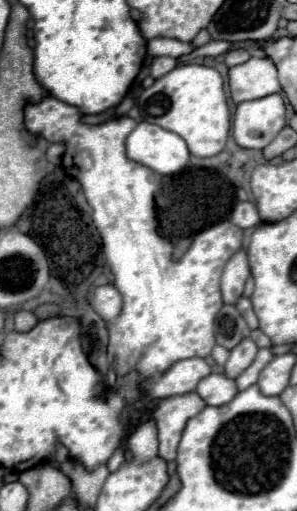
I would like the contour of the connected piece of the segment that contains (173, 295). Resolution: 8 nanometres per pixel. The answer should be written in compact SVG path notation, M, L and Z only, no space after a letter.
M45 96L39 104L27 102L25 108L25 128L47 142L63 144L65 152L63 164L73 170L75 180L81 184L87 204L93 208L93 224L97 226L103 240L103 254L113 272L113 284L123 296L123 310L119 318L109 326L109 364L113 376L125 374L129 370L137 370L145 380L155 374L163 374L173 362L193 358L193 356L209 356L215 346L215 316L223 306L223 298L219 292L219 278L227 260L241 248L243 230L235 228L229 220L223 220L203 232L197 234L197 242L185 252L185 256L177 262L171 260L171 242L157 234L155 222L155 190L159 186L161 176L147 166L141 166L127 158L125 154L125 138L137 126L137 122L129 116L117 116L113 120L101 124L85 124L81 122L83 112L71 104L55 100L53 96Z

